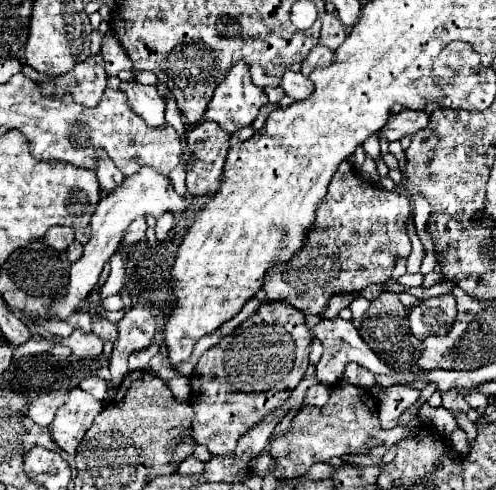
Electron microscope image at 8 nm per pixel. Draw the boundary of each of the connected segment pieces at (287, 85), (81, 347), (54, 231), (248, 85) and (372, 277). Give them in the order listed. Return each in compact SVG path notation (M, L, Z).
M287 70L283 74L281 88L283 88L285 96L289 96L295 102L305 100L313 94L313 82L307 76L303 76L301 72L291 72L291 70Z
M75 330L71 336L63 338L63 344L73 348L73 354L79 358L95 358L103 354L103 340L95 334L85 334Z
M53 226L45 234L45 242L59 252L65 252L73 240L75 240L73 228L67 228L67 226Z
M237 62L237 64L229 70L227 78L217 86L213 98L209 100L207 110L205 110L205 120L211 120L211 122L219 124L219 128L223 128L225 132L233 134L233 132L239 130L239 128L251 126L251 122L255 120L255 116L259 114L259 108L265 106L267 102L269 102L269 100L267 100L265 92L251 82L249 66L243 64L243 62Z
M341 162L337 174L331 178L327 194L319 206L312 230L307 232L305 246L287 264L273 268L265 276L265 294L269 300L285 300L305 314L321 314L327 310L329 298L339 292L361 292L369 284L381 284L391 278L397 258L407 258L411 242L407 236L409 198L377 188L363 180L349 162Z

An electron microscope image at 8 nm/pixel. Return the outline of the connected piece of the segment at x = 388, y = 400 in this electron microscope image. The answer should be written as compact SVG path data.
M391 386L385 394L379 396L379 422L383 430L391 430L397 426L399 416L415 404L420 397L420 391L409 386Z

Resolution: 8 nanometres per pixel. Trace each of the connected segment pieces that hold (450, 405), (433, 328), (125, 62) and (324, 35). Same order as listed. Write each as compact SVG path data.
M451 390L451 392L443 394L443 408L451 410L451 412L467 412L469 404L465 402L465 398L461 394L457 394L455 390Z
M443 294L437 298L423 300L409 312L411 332L419 340L435 334L443 336L451 330L455 316L457 316L457 306L453 294Z
M109 30L103 38L103 48L101 48L101 56L105 60L105 68L107 68L107 74L111 76L117 76L117 72L121 70L131 70L131 60L125 52L125 48L121 48L119 40L113 36L113 32Z
M325 14L319 44L327 46L331 50L337 50L343 44L345 36L347 36L347 28L343 26L343 22L335 14Z

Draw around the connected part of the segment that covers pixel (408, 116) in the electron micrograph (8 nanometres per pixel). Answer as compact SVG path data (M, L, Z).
M403 110L397 116L389 116L385 128L379 136L385 136L389 142L401 140L403 136L413 136L429 124L429 116L423 110Z

